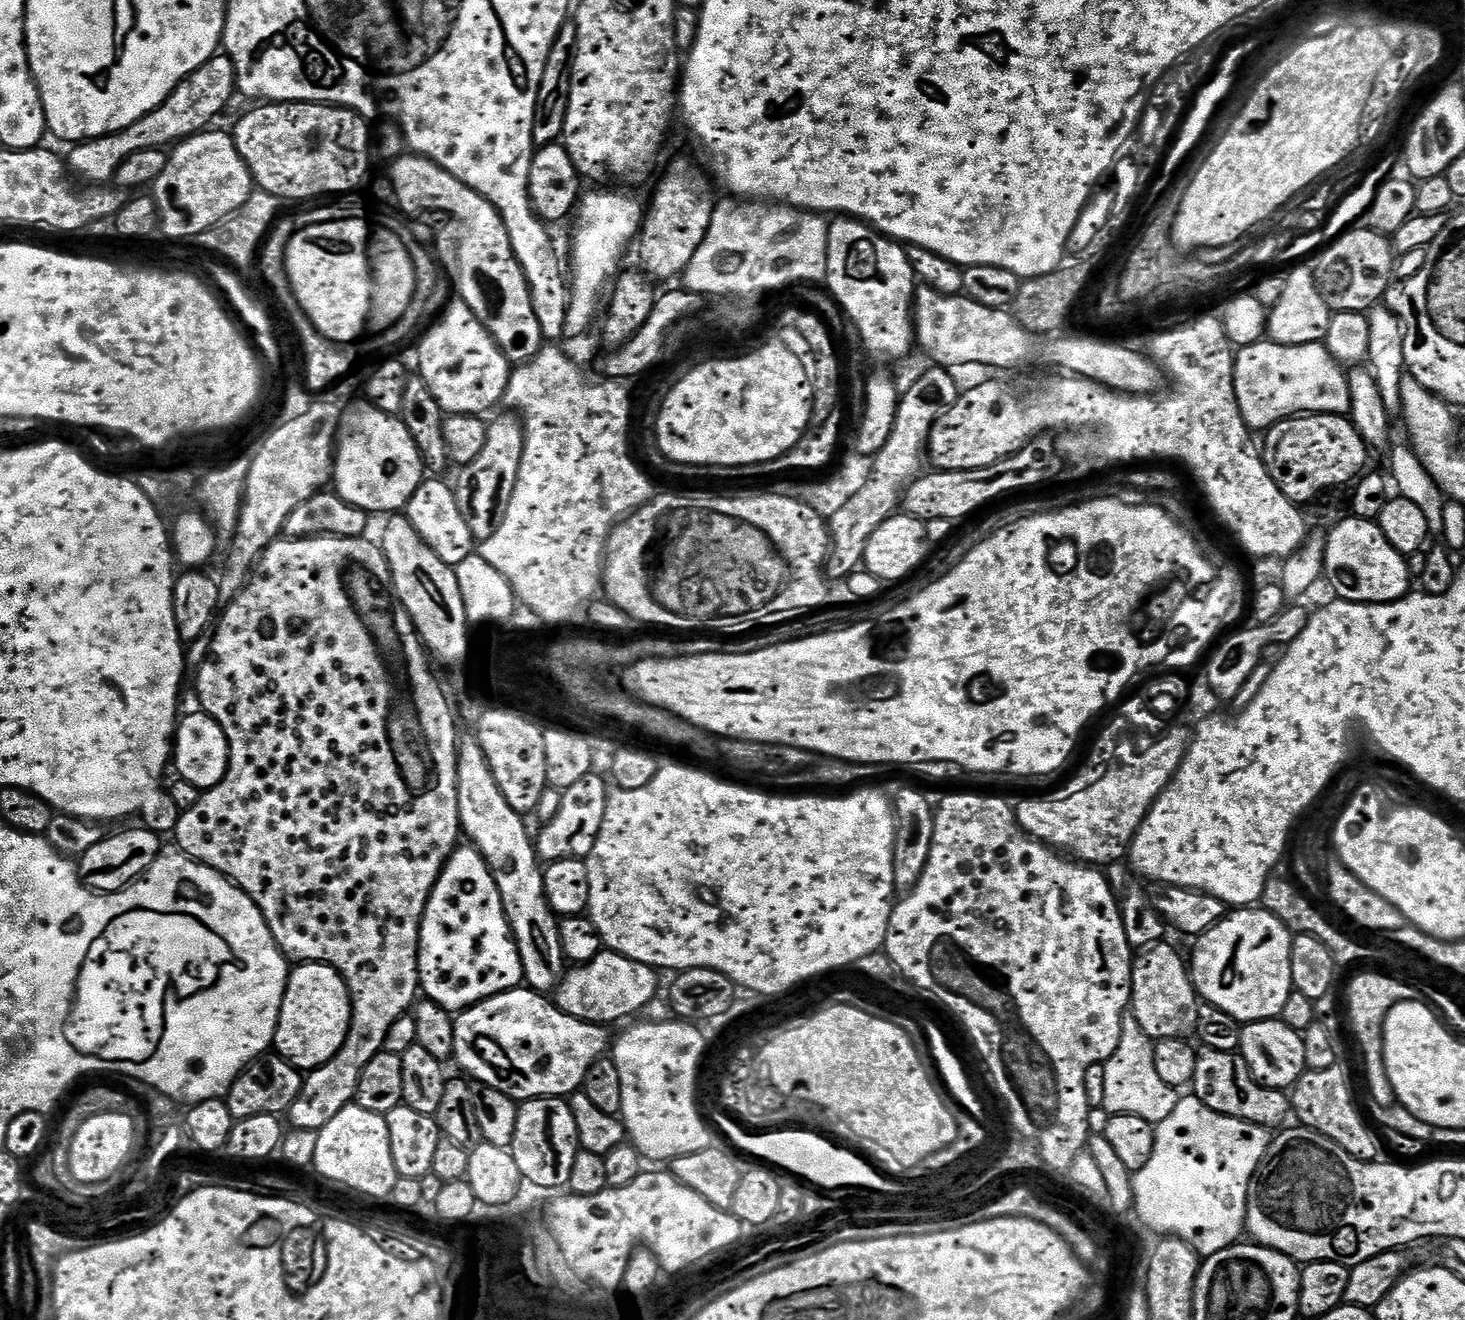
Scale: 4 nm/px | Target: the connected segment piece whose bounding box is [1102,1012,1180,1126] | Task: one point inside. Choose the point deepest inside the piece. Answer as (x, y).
(1131, 1084)

